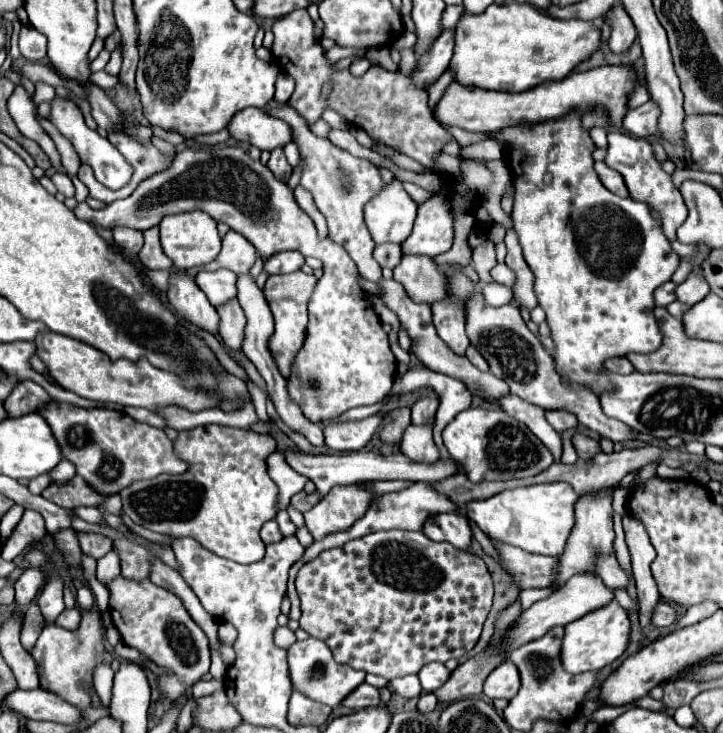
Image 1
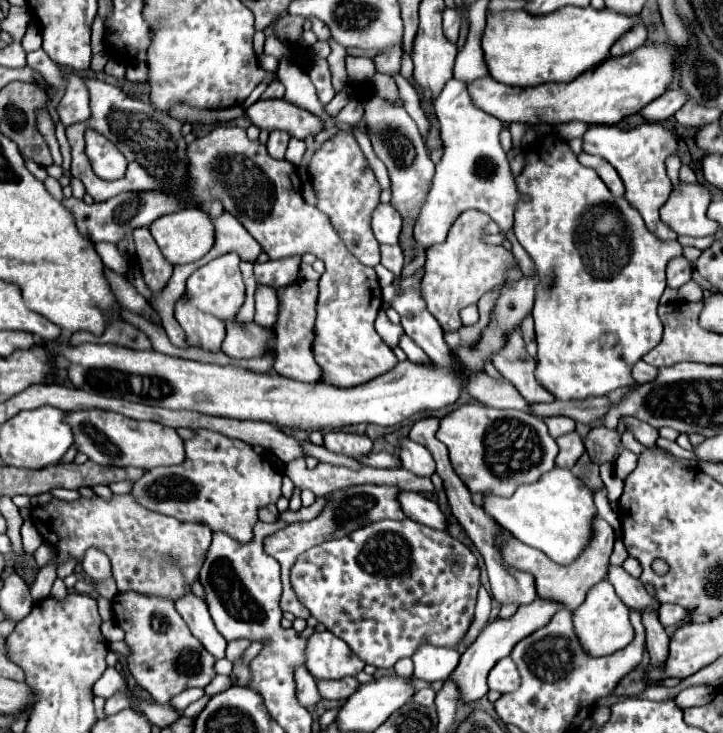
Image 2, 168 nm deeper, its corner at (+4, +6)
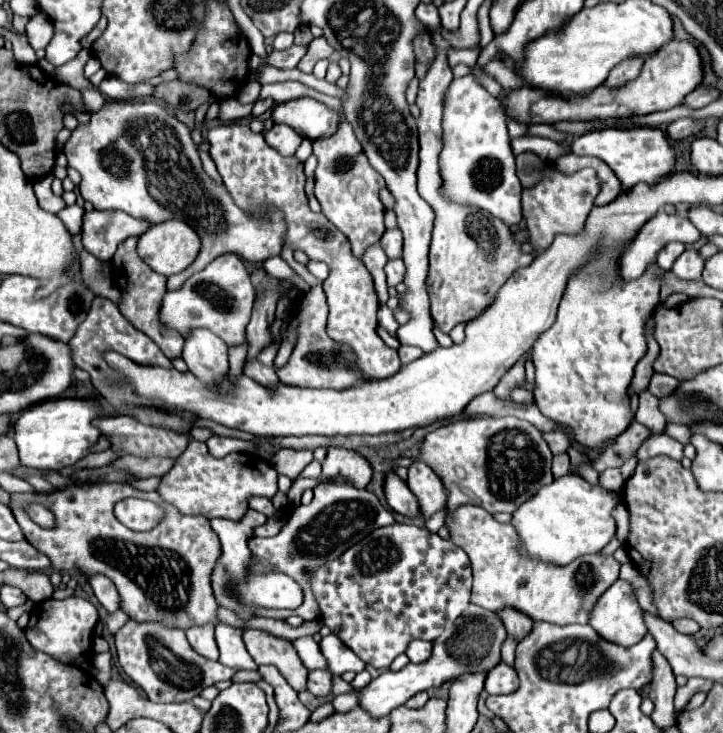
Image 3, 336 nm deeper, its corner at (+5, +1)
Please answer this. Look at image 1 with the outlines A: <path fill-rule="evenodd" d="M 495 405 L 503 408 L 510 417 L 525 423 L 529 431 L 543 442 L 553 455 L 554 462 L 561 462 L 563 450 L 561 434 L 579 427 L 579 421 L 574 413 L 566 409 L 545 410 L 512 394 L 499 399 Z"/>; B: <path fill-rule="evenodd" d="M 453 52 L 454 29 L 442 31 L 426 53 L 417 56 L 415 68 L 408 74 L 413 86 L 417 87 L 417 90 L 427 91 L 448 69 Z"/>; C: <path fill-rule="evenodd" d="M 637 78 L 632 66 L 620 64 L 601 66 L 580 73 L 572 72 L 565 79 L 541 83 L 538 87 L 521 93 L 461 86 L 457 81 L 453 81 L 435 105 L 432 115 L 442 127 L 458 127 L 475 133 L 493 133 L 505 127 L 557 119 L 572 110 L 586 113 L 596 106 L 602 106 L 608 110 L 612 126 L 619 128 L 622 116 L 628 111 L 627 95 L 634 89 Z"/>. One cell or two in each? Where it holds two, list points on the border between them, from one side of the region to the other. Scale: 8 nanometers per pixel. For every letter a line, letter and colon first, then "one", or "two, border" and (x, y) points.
A: two, border (546, 410), (544, 413), (545, 419), (560, 434)
B: one
C: one

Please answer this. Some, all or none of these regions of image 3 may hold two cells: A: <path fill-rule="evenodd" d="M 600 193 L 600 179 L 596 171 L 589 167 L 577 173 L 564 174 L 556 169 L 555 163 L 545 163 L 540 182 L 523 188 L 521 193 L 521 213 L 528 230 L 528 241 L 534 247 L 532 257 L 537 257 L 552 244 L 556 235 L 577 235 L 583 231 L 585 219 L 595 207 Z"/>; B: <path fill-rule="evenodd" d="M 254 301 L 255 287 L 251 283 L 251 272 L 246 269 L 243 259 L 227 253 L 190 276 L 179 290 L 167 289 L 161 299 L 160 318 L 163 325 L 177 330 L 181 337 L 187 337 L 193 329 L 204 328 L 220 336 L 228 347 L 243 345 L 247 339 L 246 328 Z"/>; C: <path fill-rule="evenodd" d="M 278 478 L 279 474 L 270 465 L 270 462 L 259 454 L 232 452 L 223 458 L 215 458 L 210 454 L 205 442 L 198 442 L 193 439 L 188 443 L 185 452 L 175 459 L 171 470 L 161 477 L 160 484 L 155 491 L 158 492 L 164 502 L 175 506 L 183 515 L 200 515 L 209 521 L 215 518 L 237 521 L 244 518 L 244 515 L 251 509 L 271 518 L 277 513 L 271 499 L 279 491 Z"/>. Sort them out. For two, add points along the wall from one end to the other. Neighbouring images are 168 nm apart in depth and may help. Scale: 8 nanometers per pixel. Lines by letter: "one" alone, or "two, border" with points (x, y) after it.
A: one
B: one
C: two, border (270, 499), (261, 495), (253, 495), (248, 500), (249, 508)

